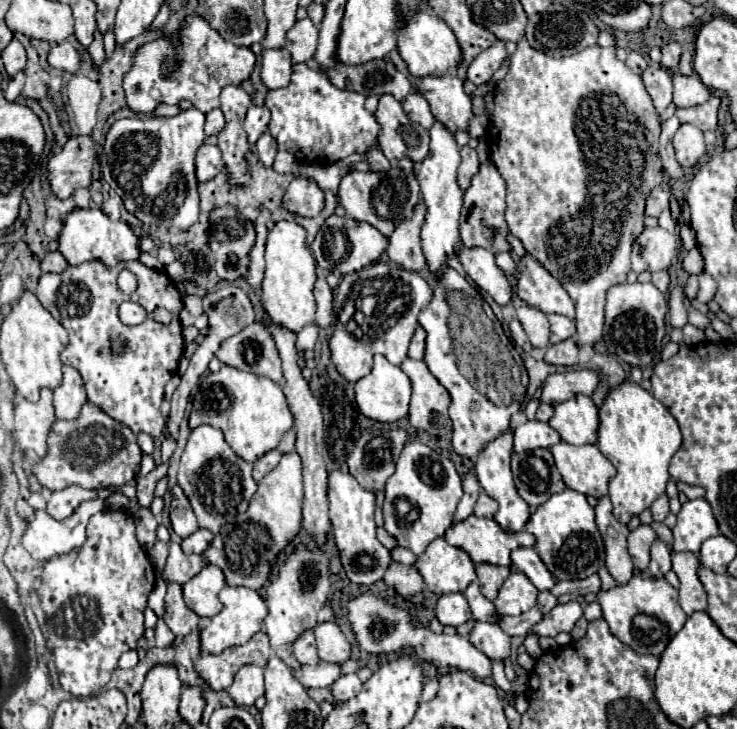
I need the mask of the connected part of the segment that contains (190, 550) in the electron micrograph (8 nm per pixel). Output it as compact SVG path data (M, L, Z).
M197 530L195 534L187 536L181 542L181 548L185 554L203 554L209 548L211 540L213 540L213 534L209 530Z

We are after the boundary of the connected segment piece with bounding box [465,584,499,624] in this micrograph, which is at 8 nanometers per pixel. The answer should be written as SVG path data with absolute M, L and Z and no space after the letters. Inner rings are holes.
M471 584L471 588L467 588L465 592L465 598L471 606L471 612L473 612L473 618L479 620L479 622L499 622L499 614L497 614L497 608L491 600L487 600L481 592L479 592L479 586L477 584Z

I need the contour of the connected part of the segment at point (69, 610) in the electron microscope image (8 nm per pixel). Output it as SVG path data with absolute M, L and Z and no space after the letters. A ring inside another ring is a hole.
M103 510L91 516L87 524L87 540L75 552L57 556L41 566L41 608L45 612L43 632L53 642L53 658L59 672L61 686L73 696L85 698L97 694L117 668L123 652L133 650L143 636L143 610L147 596L155 584L155 570L147 558L145 548L135 538L135 524L129 512Z

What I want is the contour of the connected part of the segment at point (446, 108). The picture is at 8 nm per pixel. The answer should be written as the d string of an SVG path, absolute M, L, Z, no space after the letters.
M457 74L447 76L425 76L417 92L427 98L433 116L447 126L451 132L467 130L467 122L471 120L471 98L463 90L463 82Z

